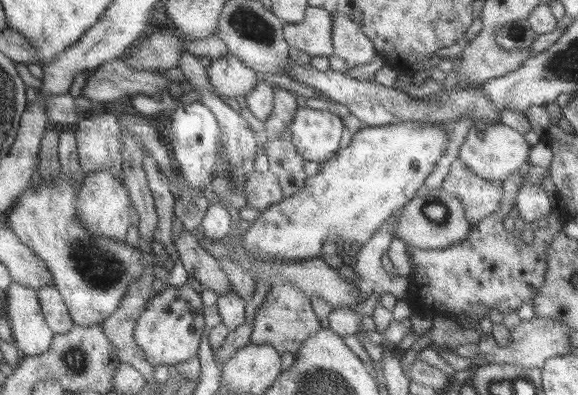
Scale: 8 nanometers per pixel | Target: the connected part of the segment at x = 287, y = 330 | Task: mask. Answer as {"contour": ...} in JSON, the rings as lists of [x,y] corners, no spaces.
{"contour":[[[292,282],[276,284],[266,294],[262,306],[256,310],[251,342],[254,344],[270,344],[282,355],[286,352],[296,354],[298,348],[309,336],[321,330],[322,322],[317,319],[313,311],[311,298],[307,297],[306,292],[299,290],[297,284]]]}

